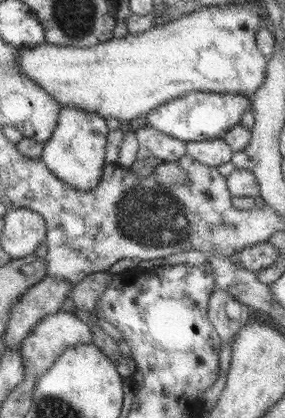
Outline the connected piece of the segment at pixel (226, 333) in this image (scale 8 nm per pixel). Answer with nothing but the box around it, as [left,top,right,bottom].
[207,291,253,343]

